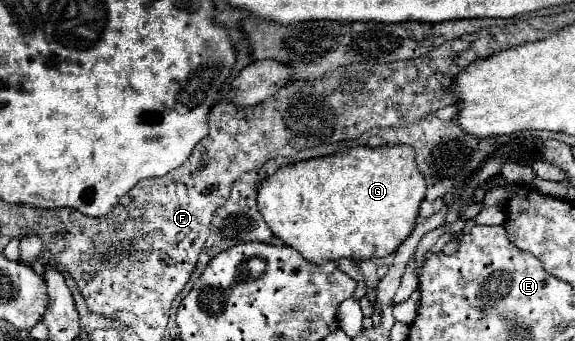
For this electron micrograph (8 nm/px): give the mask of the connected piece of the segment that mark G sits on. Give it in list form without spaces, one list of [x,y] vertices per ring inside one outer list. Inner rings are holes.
[[[398,144],[398,146],[380,146],[380,148],[368,148],[368,146],[356,146],[350,148],[348,154],[332,154],[332,156],[322,156],[322,158],[312,158],[308,162],[296,162],[294,166],[284,166],[280,170],[276,170],[272,176],[268,176],[260,188],[258,188],[258,210],[264,216],[266,224],[270,226],[270,230],[274,232],[276,238],[280,238],[286,246],[292,246],[294,250],[298,250],[306,260],[316,262],[316,264],[324,264],[328,260],[338,262],[340,258],[350,258],[356,262],[362,260],[374,260],[374,258],[386,258],[390,254],[396,252],[396,248],[410,236],[410,232],[416,226],[418,220],[418,212],[420,212],[420,202],[426,196],[426,178],[420,174],[418,166],[416,166],[416,158],[414,158],[414,148],[406,146],[406,144]]]

